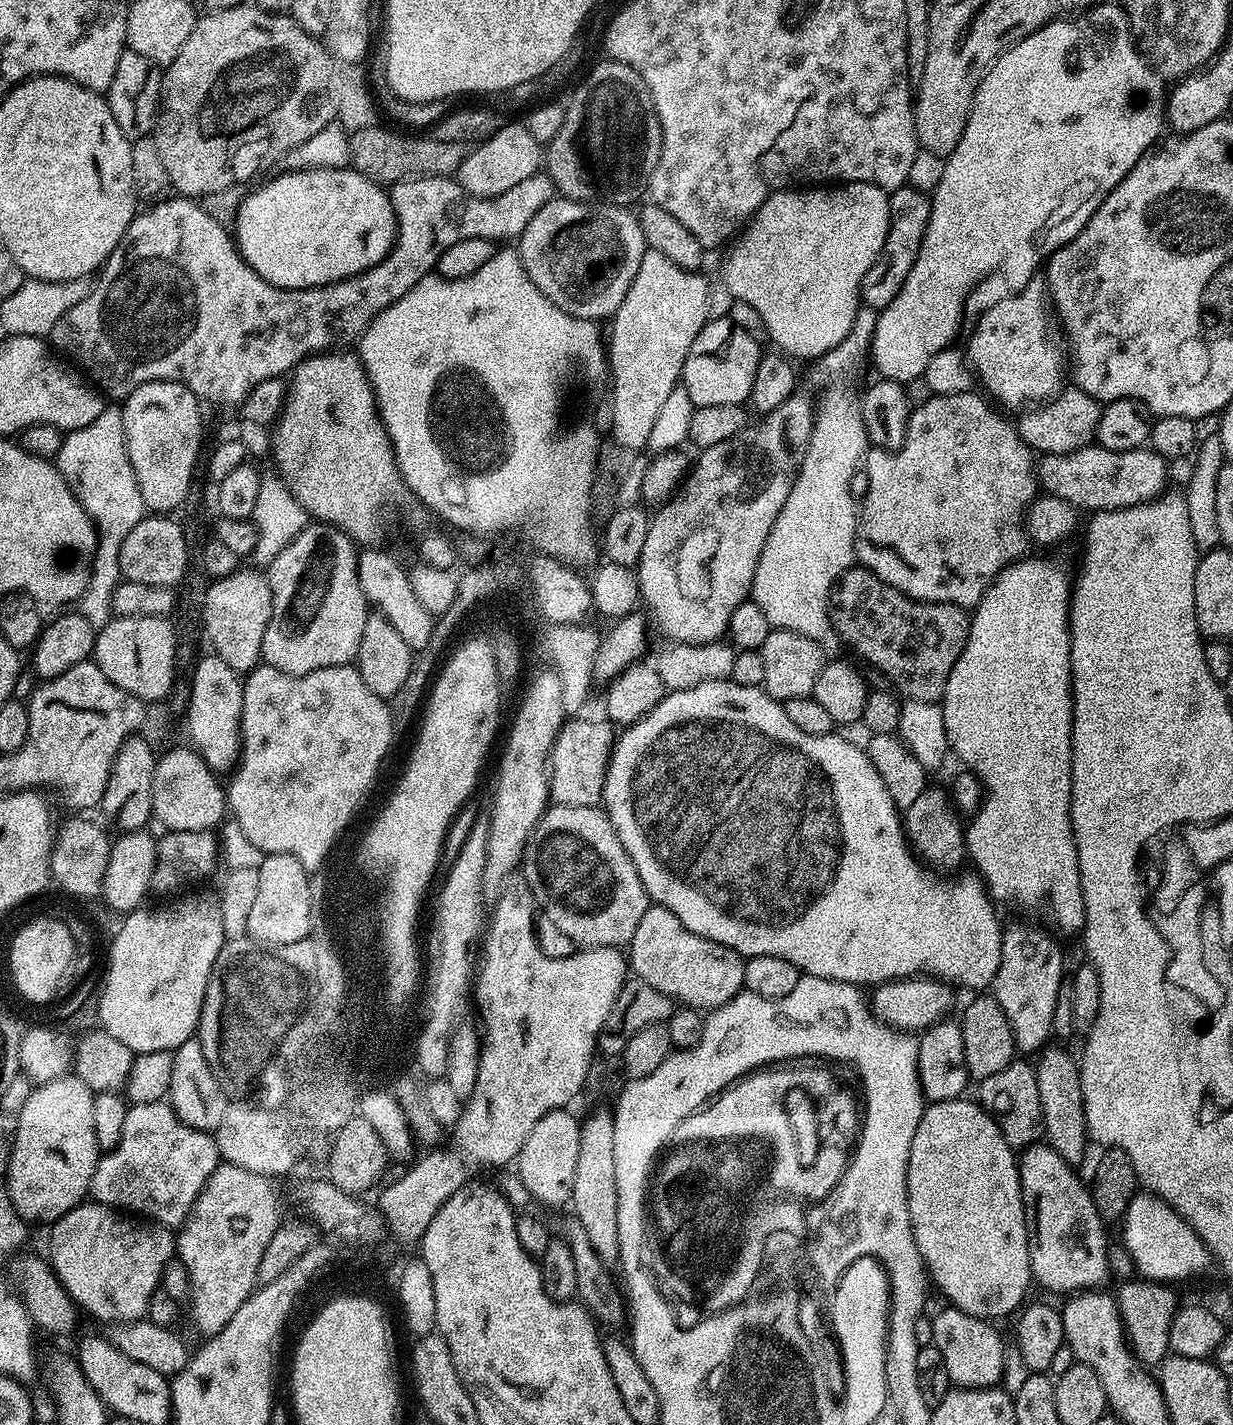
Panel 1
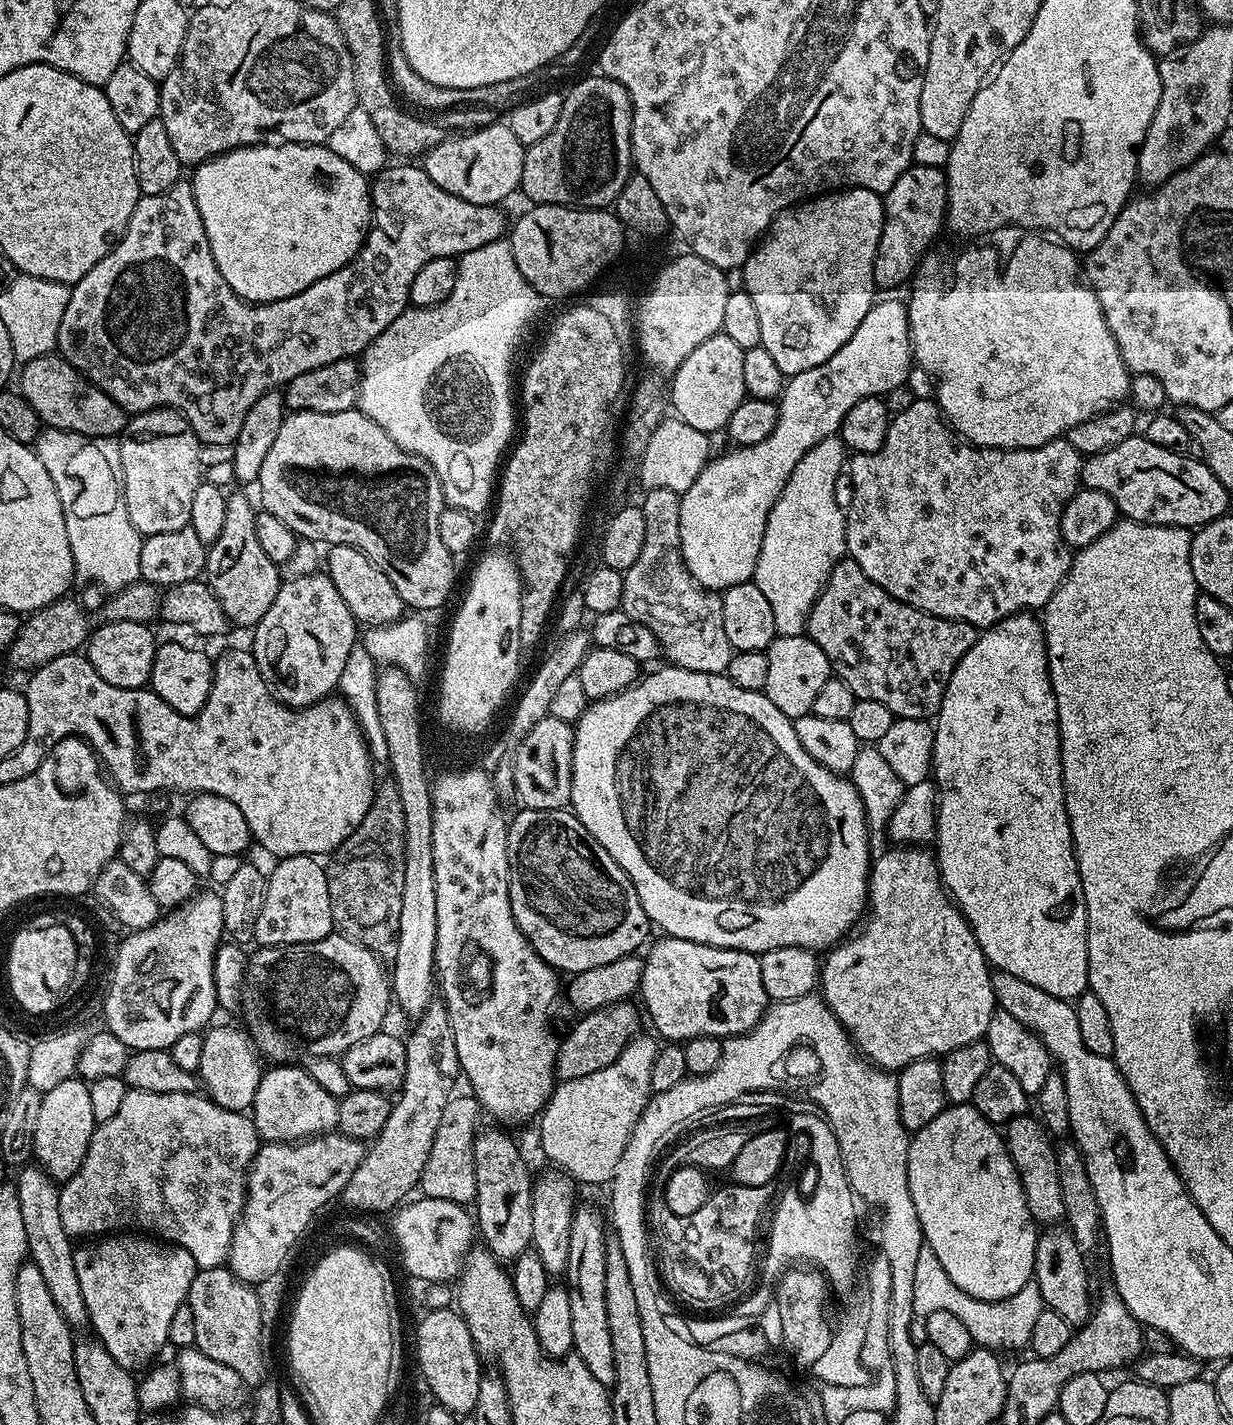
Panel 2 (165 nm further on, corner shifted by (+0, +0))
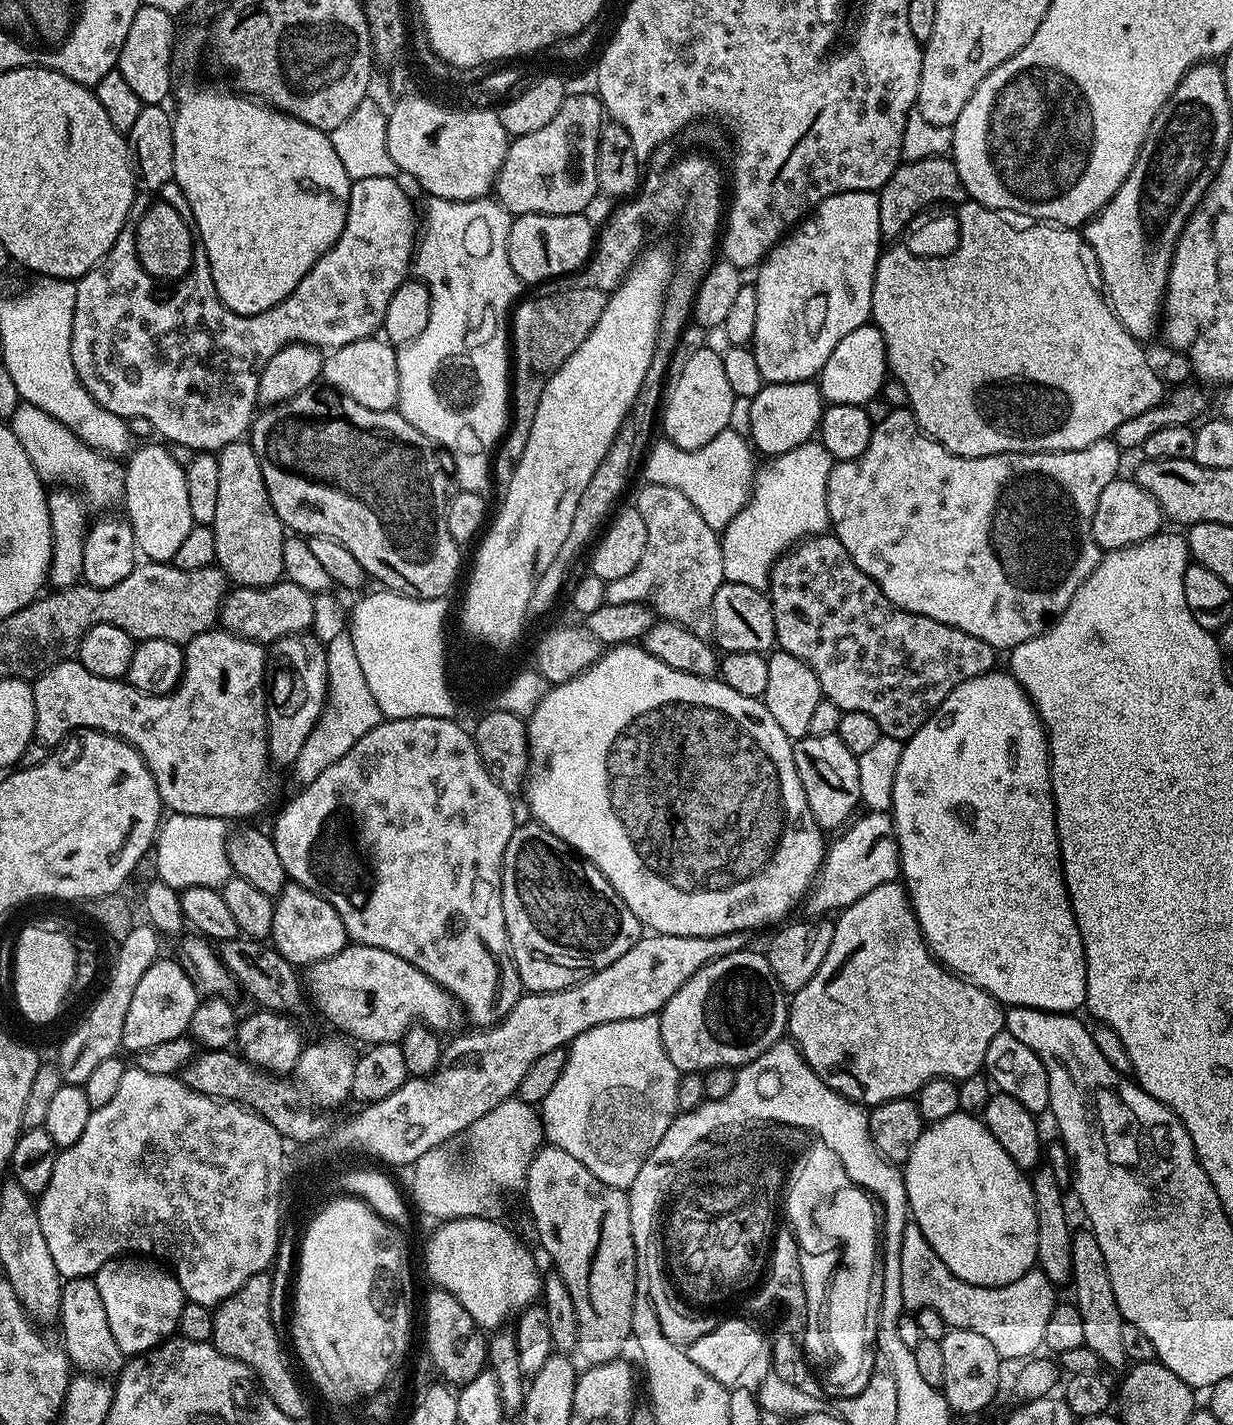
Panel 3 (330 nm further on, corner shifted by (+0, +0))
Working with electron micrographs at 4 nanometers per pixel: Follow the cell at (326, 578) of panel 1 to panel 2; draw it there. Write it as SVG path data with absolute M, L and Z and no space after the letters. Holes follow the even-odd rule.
M317 570L308 576L291 577L281 583L274 606L270 606L270 610L266 610L263 618L254 625L250 651L262 678L268 681L273 696L281 704L290 708L309 708L311 704L329 699L337 691L346 658L358 643L356 628L358 621L350 614L350 606L342 602L342 594L338 594L334 582L323 571Z

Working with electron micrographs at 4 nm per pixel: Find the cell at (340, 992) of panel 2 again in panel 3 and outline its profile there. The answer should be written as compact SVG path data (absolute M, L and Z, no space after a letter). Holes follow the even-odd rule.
M349 943L338 954L307 965L302 984L312 991L317 1010L334 1027L349 1032L344 1033L349 1037L368 1040L369 1045L397 1043L417 1022L437 1034L455 1033L460 1020L462 1024L462 1009L456 997L422 974L418 966L410 966L406 958L398 958L390 950L378 950L378 946Z

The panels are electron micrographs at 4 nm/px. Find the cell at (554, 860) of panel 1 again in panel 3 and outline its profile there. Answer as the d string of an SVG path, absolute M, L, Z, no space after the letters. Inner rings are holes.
M538 822L531 823L517 823L510 842L506 842L504 864L500 867L502 910L506 914L508 945L521 985L528 992L557 992L574 986L578 977L602 970L610 966L610 962L618 962L618 958L640 940L642 925L634 910L630 910L614 886L610 886L602 870L572 851L566 841Z

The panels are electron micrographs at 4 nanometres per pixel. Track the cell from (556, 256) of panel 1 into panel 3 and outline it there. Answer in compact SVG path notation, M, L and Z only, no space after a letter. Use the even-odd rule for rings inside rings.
M526 214L513 219L508 235L508 257L514 274L525 285L536 284L539 280L552 280L567 272L579 273L588 263L594 247L594 224L587 215L547 216L546 214Z

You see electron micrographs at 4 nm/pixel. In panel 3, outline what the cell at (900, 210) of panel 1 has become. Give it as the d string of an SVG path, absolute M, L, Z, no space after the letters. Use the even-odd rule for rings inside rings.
M935 156L934 158L922 158L918 162L909 164L901 163L899 168L883 188L879 189L878 195L878 222L880 223L881 237L896 236L923 208L931 204L952 204L959 206L965 203L966 193L962 186L962 178L958 178L958 170L948 156Z

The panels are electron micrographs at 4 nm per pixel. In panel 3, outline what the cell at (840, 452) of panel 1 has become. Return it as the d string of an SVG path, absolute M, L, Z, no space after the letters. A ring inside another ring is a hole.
M809 442L781 456L765 459L757 467L756 477L752 480L752 495L748 497L746 506L722 530L722 570L727 583L767 589L772 567L778 557L797 542L809 536L819 536L829 527L826 486L833 463L832 455L823 444Z

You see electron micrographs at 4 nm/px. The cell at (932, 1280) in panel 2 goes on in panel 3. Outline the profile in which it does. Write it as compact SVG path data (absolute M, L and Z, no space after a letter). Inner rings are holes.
M909 1222L906 1230L902 1230L902 1302L905 1309L912 1314L924 1308L935 1310L937 1314L942 1314L949 1328L974 1330L974 1334L982 1334L982 1338L994 1342L994 1350L998 1350L1001 1361L1020 1362L1025 1358L1035 1357L1039 1353L1036 1351L1044 1348L1046 1325L1050 1313L1058 1303L1056 1292L1058 1292L1057 1285L1052 1284L1050 1278L1046 1278L1046 1274L1039 1270L1022 1274L1022 1278L1002 1286L978 1286L966 1282L958 1278L958 1274L954 1274L950 1266L946 1266L946 1262L938 1258L938 1254L934 1254L934 1246L926 1242L926 1234L922 1234L922 1230L914 1222Z

